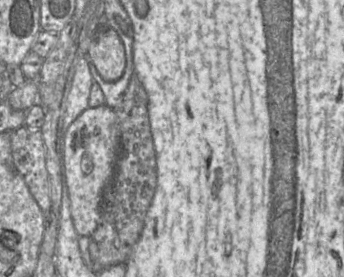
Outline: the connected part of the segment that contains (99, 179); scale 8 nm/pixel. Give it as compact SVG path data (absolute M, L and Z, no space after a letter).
M108 106L87 108L65 132L63 166L71 217L79 237L91 237L100 223L103 194L114 176L119 153L118 118L114 110Z

